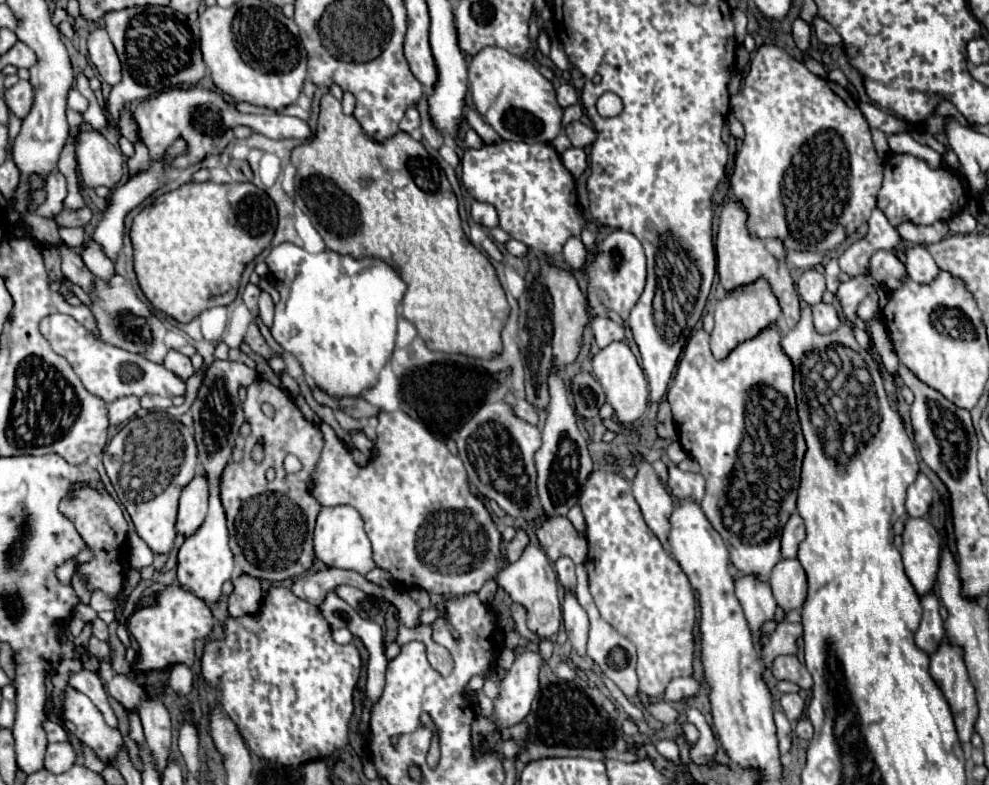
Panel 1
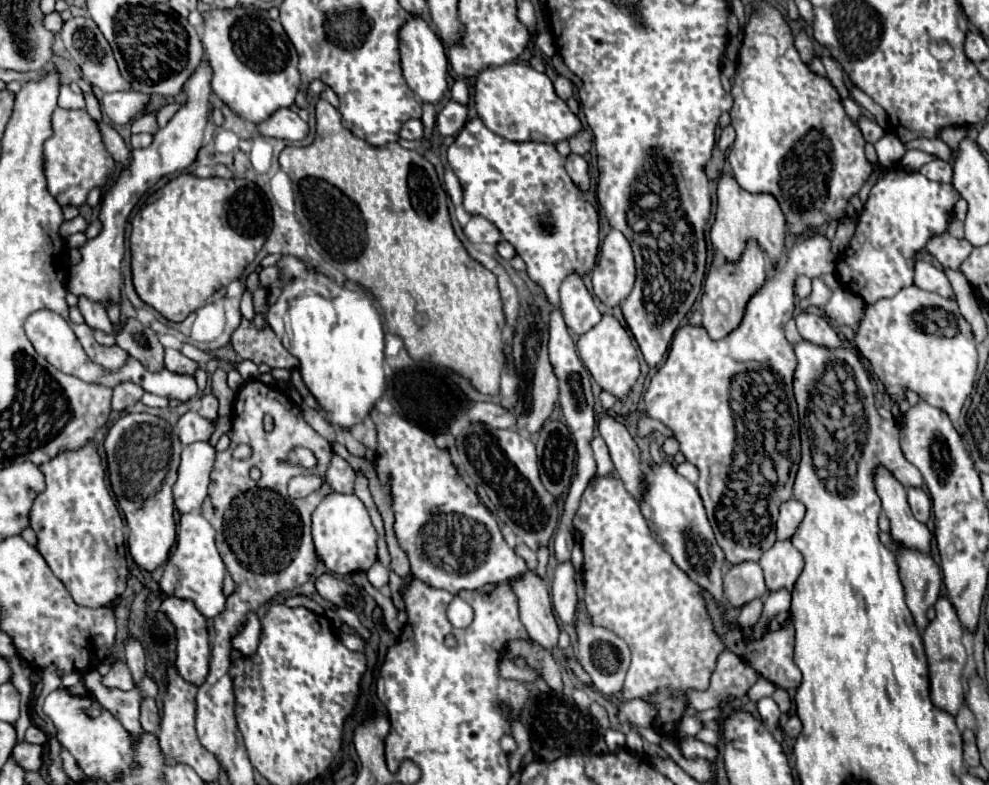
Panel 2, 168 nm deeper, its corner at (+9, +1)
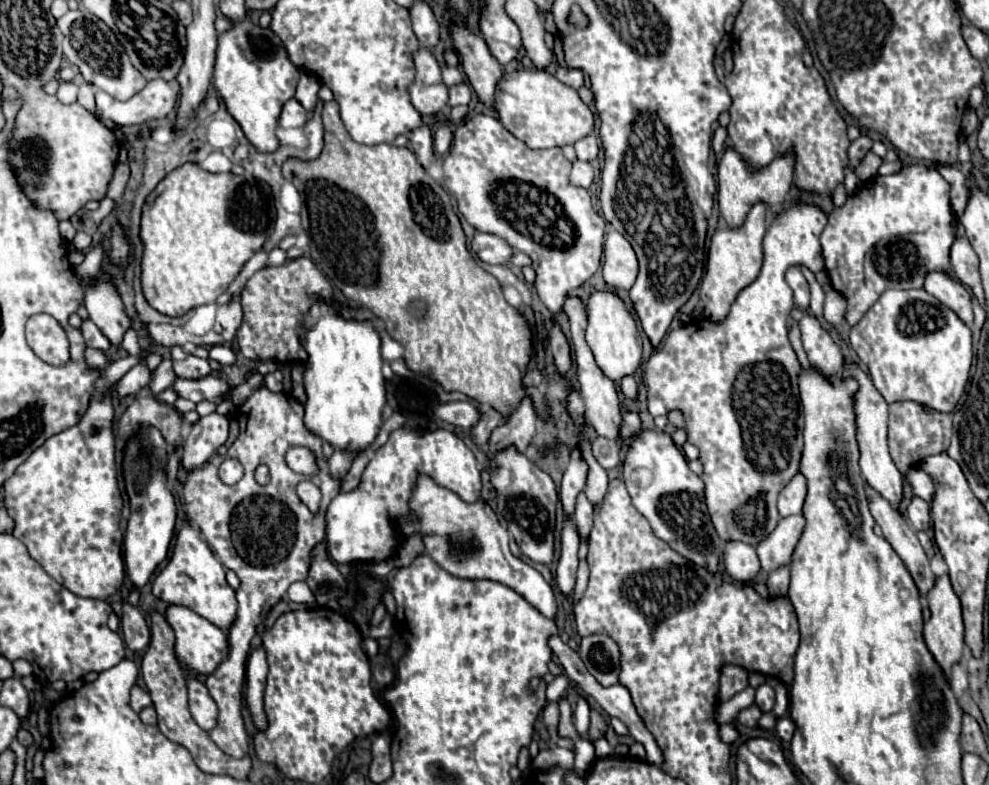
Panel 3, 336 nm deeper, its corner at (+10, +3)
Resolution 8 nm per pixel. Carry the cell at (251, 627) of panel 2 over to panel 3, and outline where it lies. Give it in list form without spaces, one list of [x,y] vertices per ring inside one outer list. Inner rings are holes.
[[[264,648],[252,650],[246,664],[246,706],[252,716],[252,722],[258,730],[266,730],[266,712],[264,712],[264,686],[266,686],[266,652]]]

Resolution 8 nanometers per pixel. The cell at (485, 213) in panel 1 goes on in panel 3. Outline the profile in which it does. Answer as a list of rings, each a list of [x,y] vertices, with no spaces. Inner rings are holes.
[[[478,232],[474,236],[472,248],[478,254],[478,258],[488,264],[508,264],[510,256],[514,254],[514,250],[510,248],[510,244],[506,244],[506,240],[484,232]]]

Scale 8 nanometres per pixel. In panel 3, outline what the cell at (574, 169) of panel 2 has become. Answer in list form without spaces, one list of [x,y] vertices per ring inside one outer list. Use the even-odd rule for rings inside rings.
[[[576,160],[572,164],[572,172],[570,172],[570,182],[574,186],[582,186],[582,188],[590,188],[594,180],[594,170],[588,162],[582,162],[582,160]]]

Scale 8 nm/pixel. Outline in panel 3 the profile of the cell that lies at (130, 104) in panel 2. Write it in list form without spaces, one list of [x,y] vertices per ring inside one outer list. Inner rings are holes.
[[[150,80],[134,98],[120,102],[96,90],[96,114],[120,126],[140,126],[154,118],[166,118],[178,106],[180,84],[174,80]]]

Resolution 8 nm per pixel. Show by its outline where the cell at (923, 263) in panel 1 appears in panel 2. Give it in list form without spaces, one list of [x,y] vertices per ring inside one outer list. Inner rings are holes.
[[[925,260],[915,262],[915,286],[923,288],[923,290],[937,292],[947,298],[953,296],[951,284],[949,284],[947,276],[943,274],[943,270],[935,268],[931,262],[925,262]]]

